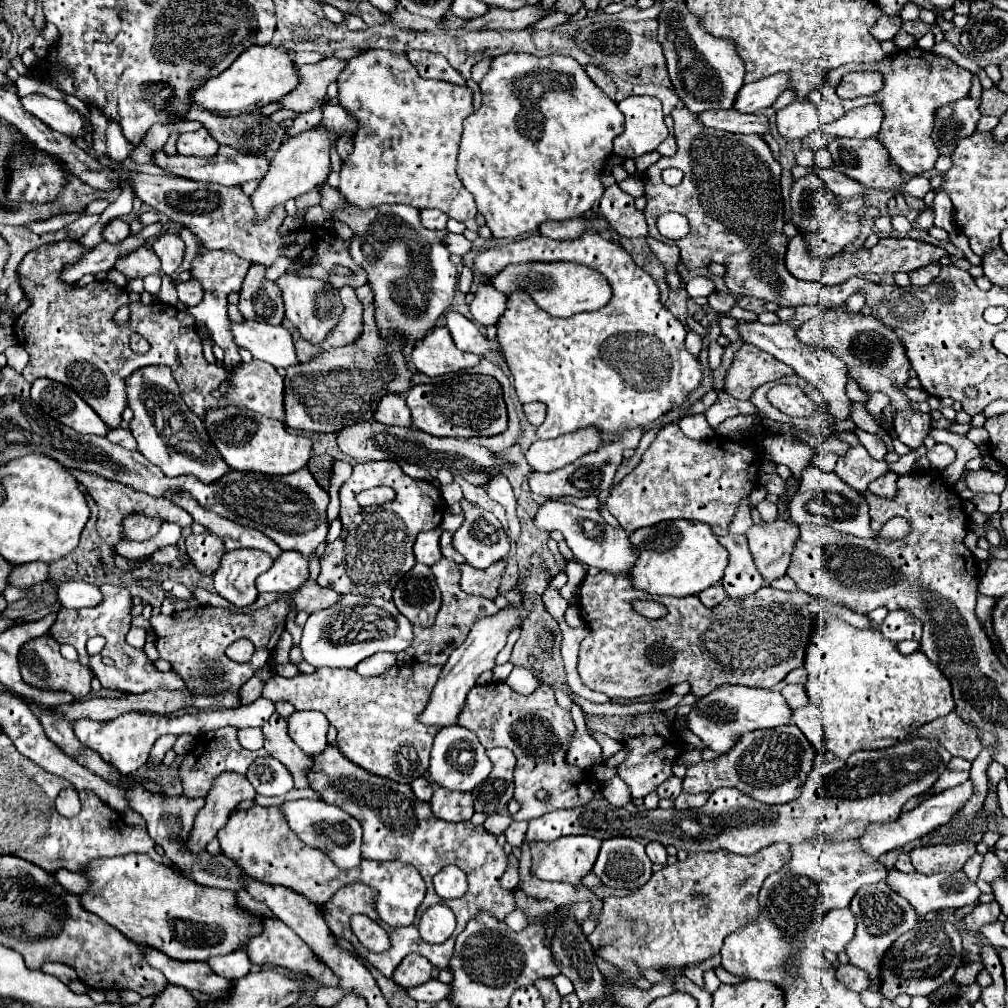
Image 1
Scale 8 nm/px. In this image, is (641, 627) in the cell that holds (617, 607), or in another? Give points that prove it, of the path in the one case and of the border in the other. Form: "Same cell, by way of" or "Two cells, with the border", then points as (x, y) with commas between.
Same cell, by way of (629, 614)

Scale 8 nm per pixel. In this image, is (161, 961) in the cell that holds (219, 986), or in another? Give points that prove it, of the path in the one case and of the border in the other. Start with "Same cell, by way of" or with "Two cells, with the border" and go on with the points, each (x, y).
Same cell, by way of (190, 971)

